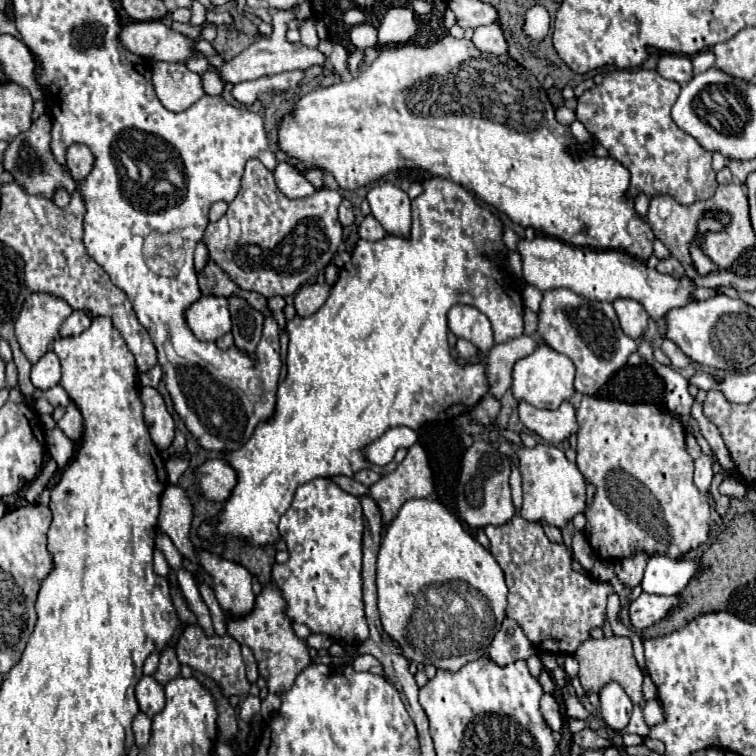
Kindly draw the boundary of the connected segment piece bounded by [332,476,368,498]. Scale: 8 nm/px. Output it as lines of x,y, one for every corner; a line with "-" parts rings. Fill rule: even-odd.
336,476
336,478
332,478
342,490
346,490
348,494
352,494
352,496
356,496
356,498
360,498
360,496
366,496
368,494
368,488
364,486
364,484
360,484
360,482
356,482
354,478
346,478
346,476

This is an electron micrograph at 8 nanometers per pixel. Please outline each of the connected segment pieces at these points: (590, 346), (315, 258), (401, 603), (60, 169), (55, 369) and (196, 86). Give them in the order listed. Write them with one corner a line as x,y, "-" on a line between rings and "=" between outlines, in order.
564,288
544,292
538,310
538,334
552,350
566,354
574,362
574,390
580,394
596,394
638,348
638,342
622,332
610,302
594,302
=
248,160
238,196
228,204
228,212
218,222
210,222
204,232
202,242
208,246
208,260
218,264
242,290
258,292
266,298
294,294
302,284
322,272
336,254
342,242
342,226
338,222
340,202
342,196
328,188
306,198
290,200
276,188
274,174
260,160
=
408,500
380,546
378,554
378,610
382,630
398,642
404,658
418,664
432,664
456,672
466,662
478,660
490,648
506,616
506,582
504,572
494,556
482,548
460,524
460,520
438,500
=
42,114
38,120
32,122
30,130
22,132
20,136
16,136
16,140
12,140
4,152
4,160
2,166
6,172
12,174
12,180
26,192
32,196
42,196
46,200
54,200
58,190
66,190
68,194
74,194
74,190
78,190
76,180
72,178
68,166
60,164
56,160
56,156
50,150
50,116
=
50,350
32,366
32,384
40,390
48,390
60,382
60,360
=
154,64
152,82
160,102
172,112
182,112
204,96
202,78
190,72
186,64

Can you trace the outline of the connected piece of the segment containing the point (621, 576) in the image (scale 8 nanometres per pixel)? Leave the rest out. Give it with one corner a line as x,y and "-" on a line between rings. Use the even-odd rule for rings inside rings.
636,554
632,558
624,558
620,560
620,568
622,572
616,572
618,580
626,586
626,588
634,588
640,584
642,574
644,574
644,566
648,562
646,554

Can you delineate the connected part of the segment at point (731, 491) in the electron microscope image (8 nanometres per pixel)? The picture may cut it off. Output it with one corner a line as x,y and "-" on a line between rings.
730,474
728,478
724,478
718,488
720,488
722,494
728,494
728,496
732,496
732,498
736,498
736,500
748,500
748,496
746,496
746,486
744,486
734,474

